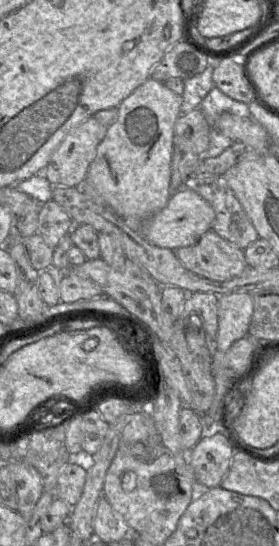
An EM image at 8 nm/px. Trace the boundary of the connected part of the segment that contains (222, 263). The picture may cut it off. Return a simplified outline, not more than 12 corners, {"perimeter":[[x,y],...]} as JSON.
{"perimeter":[[212,230],[174,250],[193,273],[222,281],[248,267],[244,249]]}

